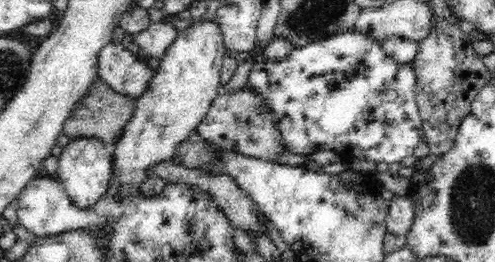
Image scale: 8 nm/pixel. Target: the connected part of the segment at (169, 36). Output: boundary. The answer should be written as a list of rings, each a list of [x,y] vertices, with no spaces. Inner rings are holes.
[[[162,21],[152,22],[144,31],[133,34],[131,42],[136,43],[142,53],[157,62],[165,55],[178,34],[176,28],[170,24],[164,24]]]

